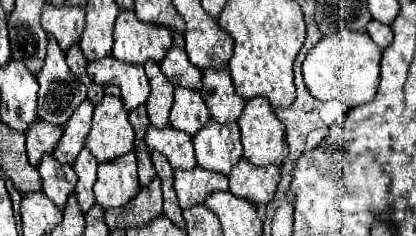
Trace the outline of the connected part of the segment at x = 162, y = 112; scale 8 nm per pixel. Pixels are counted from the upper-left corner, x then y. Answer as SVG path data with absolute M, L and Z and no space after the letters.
M146 62L144 70L150 80L150 88L152 88L148 102L146 102L150 124L166 128L166 126L170 126L168 116L170 116L172 98L174 98L174 86L166 80L166 76L162 74L162 70L156 62Z

